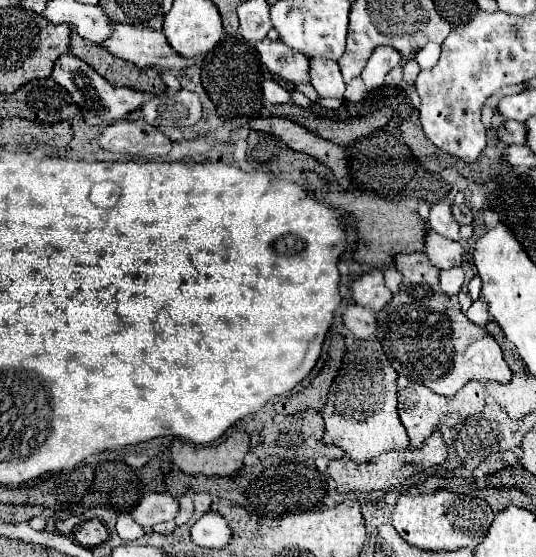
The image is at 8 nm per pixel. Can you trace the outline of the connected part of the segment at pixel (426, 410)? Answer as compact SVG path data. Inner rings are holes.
M399 376L397 384L399 384L399 420L407 430L411 448L419 448L433 432L441 430L443 424L449 424L453 418L469 418L469 414L477 414L477 410L485 406L485 386L477 382L469 382L451 398L437 396L427 386L411 382L405 376Z

